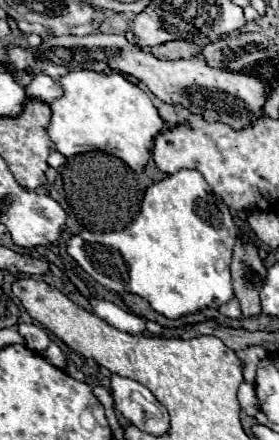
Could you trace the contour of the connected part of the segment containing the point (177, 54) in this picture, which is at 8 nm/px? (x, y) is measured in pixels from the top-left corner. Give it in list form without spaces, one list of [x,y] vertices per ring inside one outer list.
[[[169,41],[151,47],[151,53],[159,59],[191,59],[201,55],[201,47],[197,47],[193,41]]]

